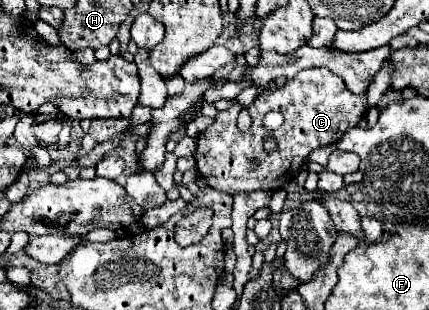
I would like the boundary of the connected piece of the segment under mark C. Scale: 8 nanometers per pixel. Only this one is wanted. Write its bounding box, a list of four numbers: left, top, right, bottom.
[195,67,367,195]

